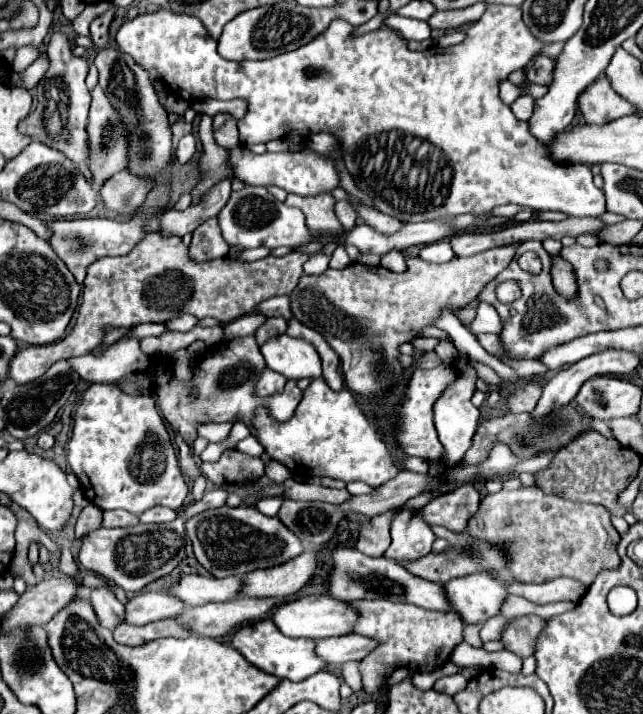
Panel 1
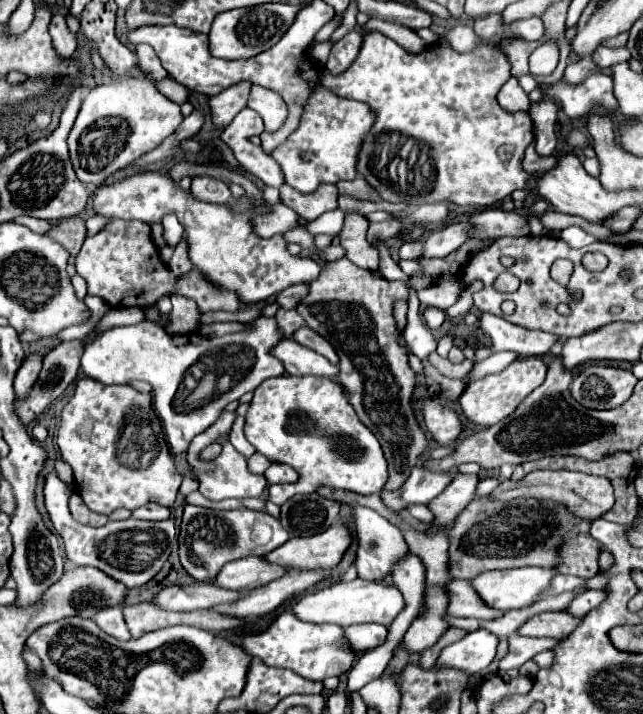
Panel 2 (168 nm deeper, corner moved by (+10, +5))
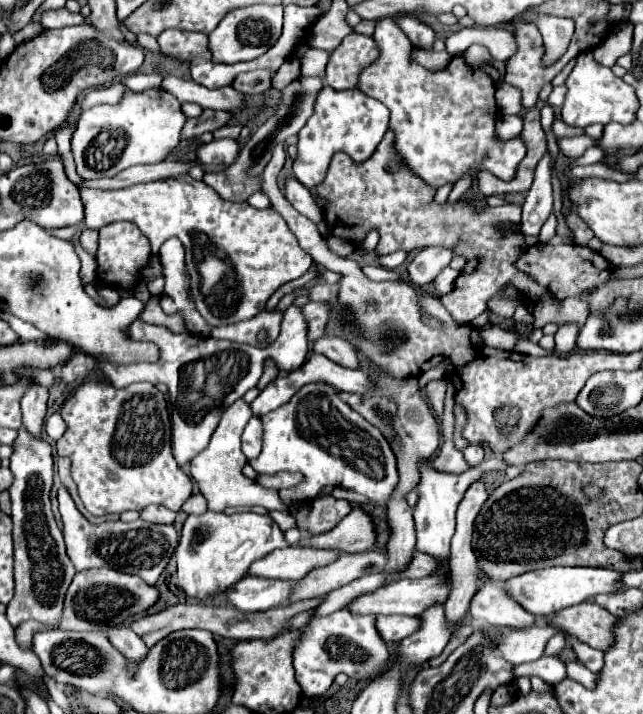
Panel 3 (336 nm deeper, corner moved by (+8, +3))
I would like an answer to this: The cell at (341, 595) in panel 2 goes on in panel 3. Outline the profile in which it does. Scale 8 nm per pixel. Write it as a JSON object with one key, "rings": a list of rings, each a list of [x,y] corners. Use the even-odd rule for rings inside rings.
{"rings":[[[425,577],[425,579],[415,579],[415,581],[391,581],[371,593],[363,593],[355,597],[347,609],[353,615],[409,615],[417,617],[423,613],[423,609],[431,607],[435,601],[445,601],[449,593],[449,577],[447,581],[435,581],[435,577]]]}

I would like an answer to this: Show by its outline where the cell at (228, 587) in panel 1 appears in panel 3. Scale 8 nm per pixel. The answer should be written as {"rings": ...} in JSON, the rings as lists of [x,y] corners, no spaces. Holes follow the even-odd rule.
{"rings":[[[285,547],[277,549],[249,567],[249,577],[267,577],[267,579],[281,579],[281,581],[299,581],[311,569],[321,567],[321,563],[331,563],[339,557],[335,551],[323,549],[299,549],[299,547]]]}

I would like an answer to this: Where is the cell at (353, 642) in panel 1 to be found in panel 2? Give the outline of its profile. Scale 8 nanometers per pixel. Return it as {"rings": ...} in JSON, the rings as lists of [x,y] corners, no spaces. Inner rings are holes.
{"rings":[[[365,623],[365,625],[349,625],[345,627],[345,639],[349,641],[351,649],[357,653],[365,653],[369,649],[379,647],[385,643],[389,629],[379,623]]]}

